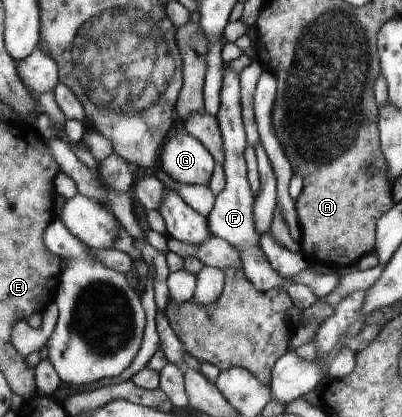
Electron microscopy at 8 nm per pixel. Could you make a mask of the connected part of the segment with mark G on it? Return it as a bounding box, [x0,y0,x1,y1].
[160,130,216,185]

